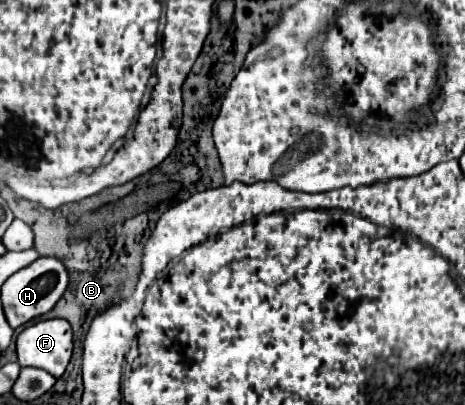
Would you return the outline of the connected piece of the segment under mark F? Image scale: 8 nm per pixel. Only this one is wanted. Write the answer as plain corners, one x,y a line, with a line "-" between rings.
46,319
26,327
16,339
20,367
38,367
60,377
72,357
72,329
64,319

